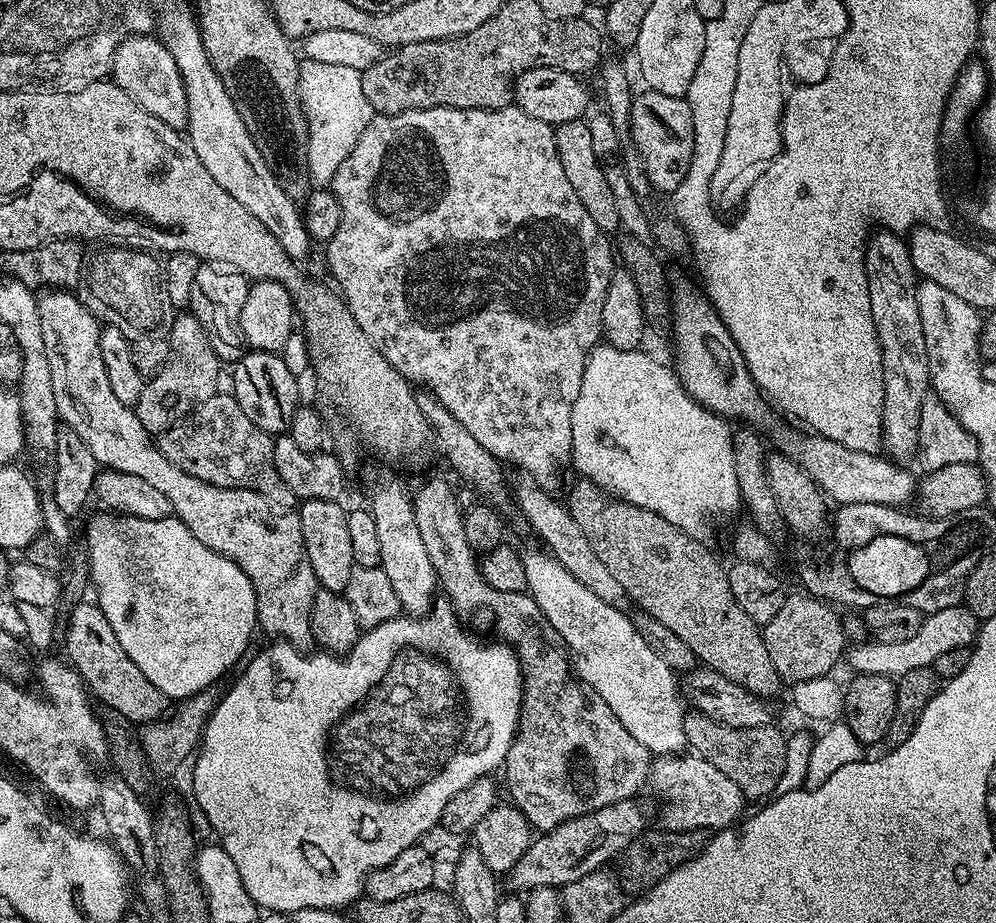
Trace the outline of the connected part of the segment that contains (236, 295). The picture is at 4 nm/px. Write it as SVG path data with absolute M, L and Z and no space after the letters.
M212 262L201 263L190 305L191 315L204 327L214 354L222 362L238 362L244 357L246 345L242 334L242 305L246 303L250 281L242 272L225 270Z

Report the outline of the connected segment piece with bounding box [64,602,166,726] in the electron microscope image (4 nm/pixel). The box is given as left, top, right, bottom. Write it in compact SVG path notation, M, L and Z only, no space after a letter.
M83 602L76 606L75 610L66 616L68 633L64 636L64 648L68 651L67 659L72 667L80 673L87 685L89 693L98 701L105 704L105 709L122 715L133 725L147 724L149 720L158 720L165 715L166 698L134 666L134 661L122 646L118 646L118 637L114 634L114 626L106 622L106 614L102 614L99 604L95 602Z

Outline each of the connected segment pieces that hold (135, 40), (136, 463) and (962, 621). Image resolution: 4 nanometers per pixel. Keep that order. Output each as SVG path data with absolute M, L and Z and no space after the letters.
M145 34L124 39L116 48L110 74L113 83L130 94L130 98L134 98L148 113L166 122L166 126L177 130L187 129L189 106L185 84L182 82L178 66L175 65L174 56L159 37Z
M48 290L45 296L41 295L38 300L38 318L42 318L43 341L46 344L46 358L49 359L51 381L54 386L54 399L57 402L57 414L59 419L63 421L67 427L74 430L74 434L78 434L78 438L82 438L82 442L86 442L86 446L90 446L90 454L94 454L97 465L104 468L113 468L122 474L134 474L137 478L146 478L146 482L150 482L150 486L154 486L154 490L165 497L170 498L170 506L176 517L181 520L190 530L190 534L194 534L194 538L198 538L198 542L202 542L202 546L210 546L210 550L214 550L218 554L222 554L226 558L230 558L239 566L246 574L246 578L250 578L250 582L254 586L254 594L256 595L256 622L261 629L272 635L277 641L285 644L293 644L296 648L307 649L307 644L313 643L312 627L310 626L310 616L312 607L314 606L314 598L318 591L316 575L314 574L314 566L310 566L310 554L306 554L306 542L302 538L302 526L300 525L300 517L295 511L287 508L279 508L278 505L272 504L262 494L258 494L249 488L223 488L222 486L214 486L210 482L202 482L202 478L194 478L194 474L186 474L186 470L182 470L178 466L174 466L174 462L170 462L170 458L166 458L166 454L162 454L162 450L155 444L148 444L150 434L142 426L142 422L138 422L135 407L118 402L118 397L114 395L114 390L110 386L110 378L106 374L106 362L102 362L102 350L100 349L100 330L101 321L97 320L94 313L84 305L79 295L72 290Z
M964 604L931 611L925 615L918 633L909 640L885 644L867 642L868 644L860 644L857 648L849 647L846 652L846 664L848 660L849 666L853 668L851 671L856 674L882 674L899 678L910 674L910 670L931 667L945 651L971 647L975 643L979 625L980 621L975 614Z

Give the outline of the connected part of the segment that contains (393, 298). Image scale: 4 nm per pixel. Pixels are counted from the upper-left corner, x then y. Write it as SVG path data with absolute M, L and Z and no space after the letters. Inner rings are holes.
M515 106L499 108L498 110L427 108L426 110L410 110L393 116L376 114L373 115L372 121L366 126L366 130L362 130L362 138L358 138L358 146L354 146L354 150L350 150L350 158L346 158L346 162L342 162L342 166L338 166L338 174L334 174L330 187L332 193L338 198L338 204L342 206L342 223L338 225L338 231L335 232L334 238L327 241L326 244L326 248L328 248L328 268L332 271L333 278L340 283L341 289L339 288L339 291L342 293L344 303L348 305L350 314L354 314L354 322L358 322L358 326L367 334L373 346L380 351L382 358L386 358L386 362L393 364L413 385L423 386L425 389L431 390L438 398L438 402L442 402L442 406L449 408L454 414L454 418L458 418L462 422L462 426L466 426L466 430L470 430L470 435L478 442L478 446L482 446L491 456L495 456L505 465L513 464L514 467L521 468L524 471L523 475L535 480L541 488L555 489L555 484L560 480L560 471L572 464L570 418L574 410L574 402L578 402L578 390L582 386L582 374L586 370L588 356L602 340L604 331L602 326L602 302L606 302L606 290L610 286L610 278L614 271L614 265L612 265L614 244L608 241L611 239L594 223L594 218L590 218L590 214L586 214L586 206L582 206L582 198L578 198L574 186L570 186L570 181L566 179L566 170L562 170L562 158L558 158L558 146L556 145L556 133L553 125L538 122L538 118L530 118L530 114L526 114L521 108Z

